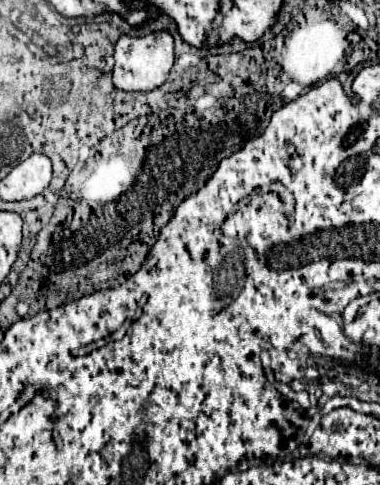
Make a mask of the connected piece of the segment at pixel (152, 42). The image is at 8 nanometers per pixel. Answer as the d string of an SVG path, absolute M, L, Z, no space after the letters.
M121 35L121 39L115 45L115 67L113 67L113 85L121 91L153 91L161 87L167 81L167 75L173 67L173 37L171 35L147 35L147 37L127 37Z

